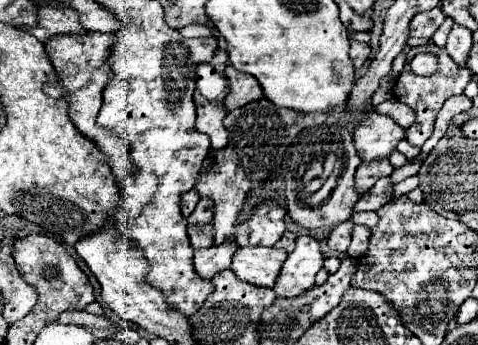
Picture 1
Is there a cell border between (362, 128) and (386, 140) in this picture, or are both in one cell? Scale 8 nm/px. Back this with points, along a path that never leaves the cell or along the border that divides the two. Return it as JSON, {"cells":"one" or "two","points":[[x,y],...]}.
{"cells":"one","points":[[386,137]]}

